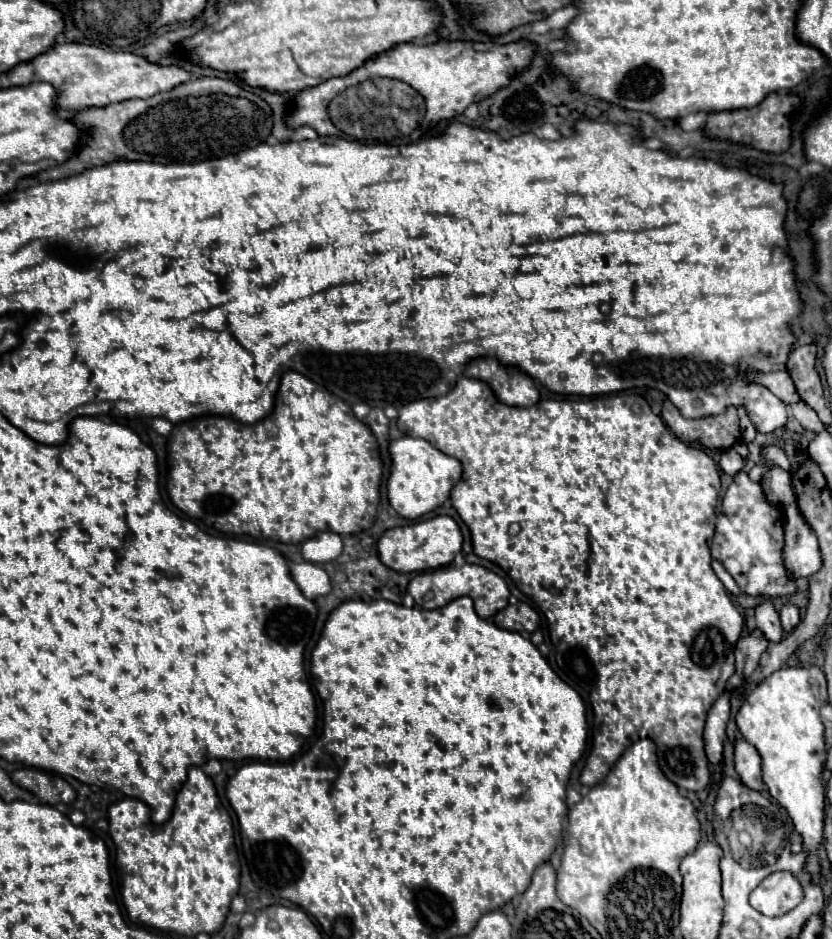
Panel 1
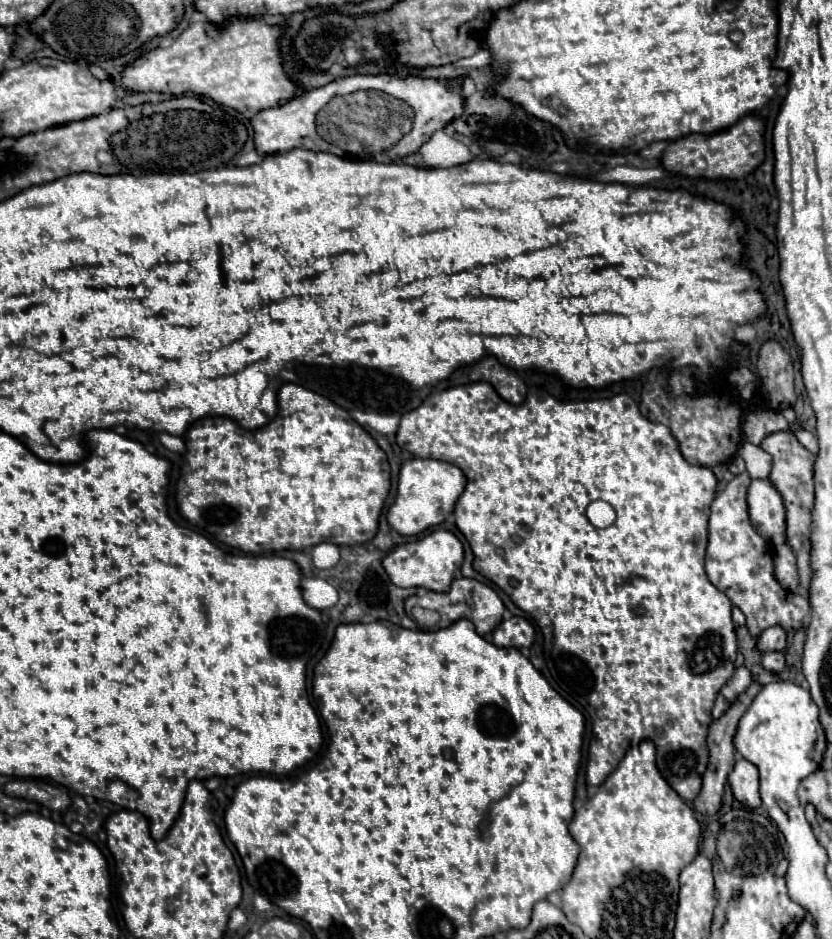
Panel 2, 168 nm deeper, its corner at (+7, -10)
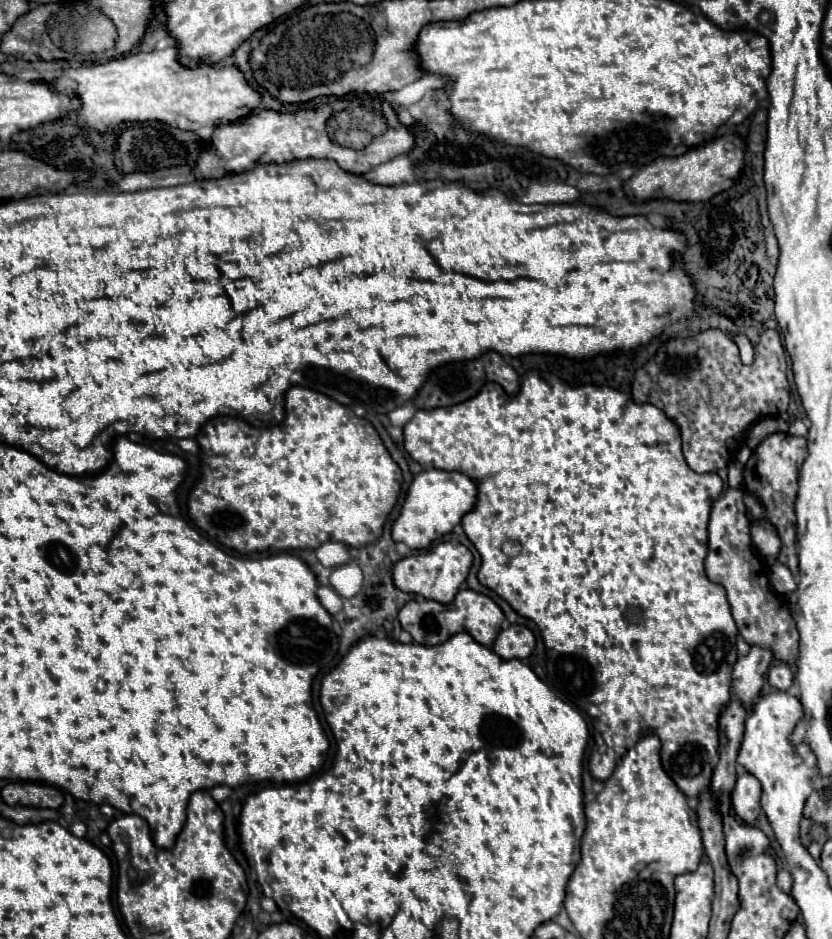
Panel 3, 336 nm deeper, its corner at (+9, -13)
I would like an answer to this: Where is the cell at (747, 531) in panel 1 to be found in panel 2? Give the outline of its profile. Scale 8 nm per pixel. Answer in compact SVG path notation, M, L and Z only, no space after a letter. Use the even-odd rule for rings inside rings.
M747 473L737 475L727 483L725 491L715 497L709 517L709 545L705 557L705 571L709 581L723 591L733 605L737 605L745 617L751 635L759 635L763 629L781 625L785 631L801 629L809 617L809 599L785 591L773 575L773 549L753 529L747 513L747 487L751 479Z

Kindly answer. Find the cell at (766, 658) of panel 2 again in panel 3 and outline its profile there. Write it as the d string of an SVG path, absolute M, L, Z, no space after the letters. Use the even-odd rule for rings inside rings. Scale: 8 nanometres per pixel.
M775 664L769 668L767 680L777 690L787 690L793 684L793 672L787 664Z

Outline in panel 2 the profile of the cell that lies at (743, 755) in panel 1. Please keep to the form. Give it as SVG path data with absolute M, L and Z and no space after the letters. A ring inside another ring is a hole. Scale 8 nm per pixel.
M737 759L733 765L733 771L729 773L729 785L733 789L733 795L737 801L741 801L745 807L759 807L759 773L753 763L747 759Z

